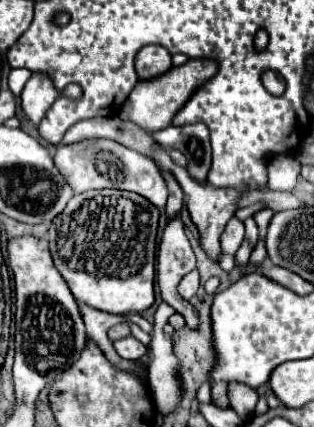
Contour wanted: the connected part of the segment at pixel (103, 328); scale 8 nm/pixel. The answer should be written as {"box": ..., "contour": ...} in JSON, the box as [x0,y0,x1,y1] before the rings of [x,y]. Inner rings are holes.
{"box":[79,304,133,370],"contour":[[[79,304],[79,312],[81,312],[83,322],[85,322],[85,326],[87,326],[87,334],[89,334],[93,340],[99,342],[99,346],[105,350],[107,358],[109,358],[113,364],[117,364],[119,368],[129,368],[129,370],[133,370],[133,362],[131,362],[131,360],[121,360],[121,358],[115,354],[111,340],[107,338],[107,330],[109,330],[111,326],[115,326],[117,322],[125,320],[125,318],[113,316],[113,314],[109,314],[109,312],[97,312],[97,310],[93,310],[93,308],[87,306],[87,304]]]}

